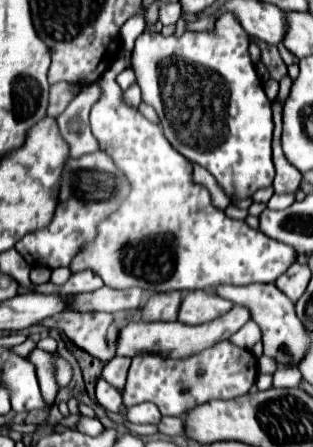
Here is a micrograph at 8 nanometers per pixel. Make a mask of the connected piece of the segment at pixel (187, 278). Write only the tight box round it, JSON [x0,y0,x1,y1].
[71,50,297,292]

